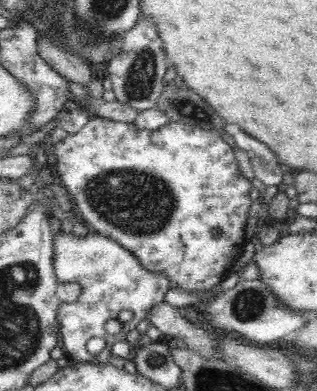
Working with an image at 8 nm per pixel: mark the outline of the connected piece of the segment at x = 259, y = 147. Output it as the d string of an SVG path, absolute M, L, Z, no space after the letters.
M228 123L225 128L236 140L239 149L245 151L251 159L255 176L266 186L280 186L283 188L283 168L275 153L266 144L249 136L239 127Z

